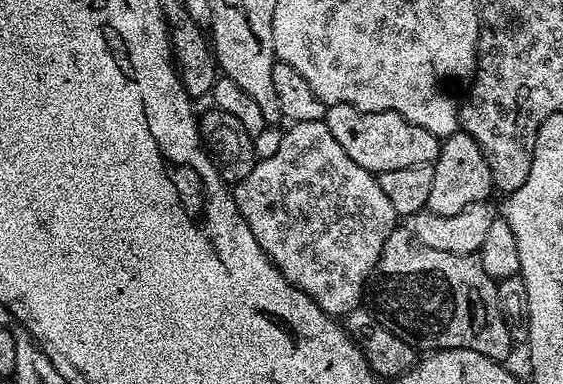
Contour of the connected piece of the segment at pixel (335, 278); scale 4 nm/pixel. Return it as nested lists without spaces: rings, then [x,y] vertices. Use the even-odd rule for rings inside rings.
[[[298,121],[283,130],[284,138],[278,155],[265,161],[257,160],[254,171],[246,179],[235,182],[234,196],[242,219],[250,227],[262,251],[280,270],[280,274],[316,300],[325,311],[337,319],[352,312],[365,300],[365,282],[373,276],[386,239],[397,228],[398,215],[386,199],[377,174],[358,167],[346,151],[330,135],[323,121]]]

